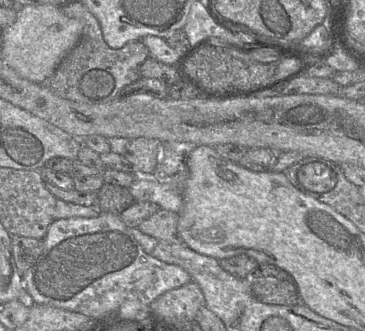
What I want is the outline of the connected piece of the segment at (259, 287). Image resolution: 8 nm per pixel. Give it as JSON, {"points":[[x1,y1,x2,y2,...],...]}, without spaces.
{"points":[[275,277,254,278,252,295,265,304,296,305,301,302,293,281,280,280]]}

